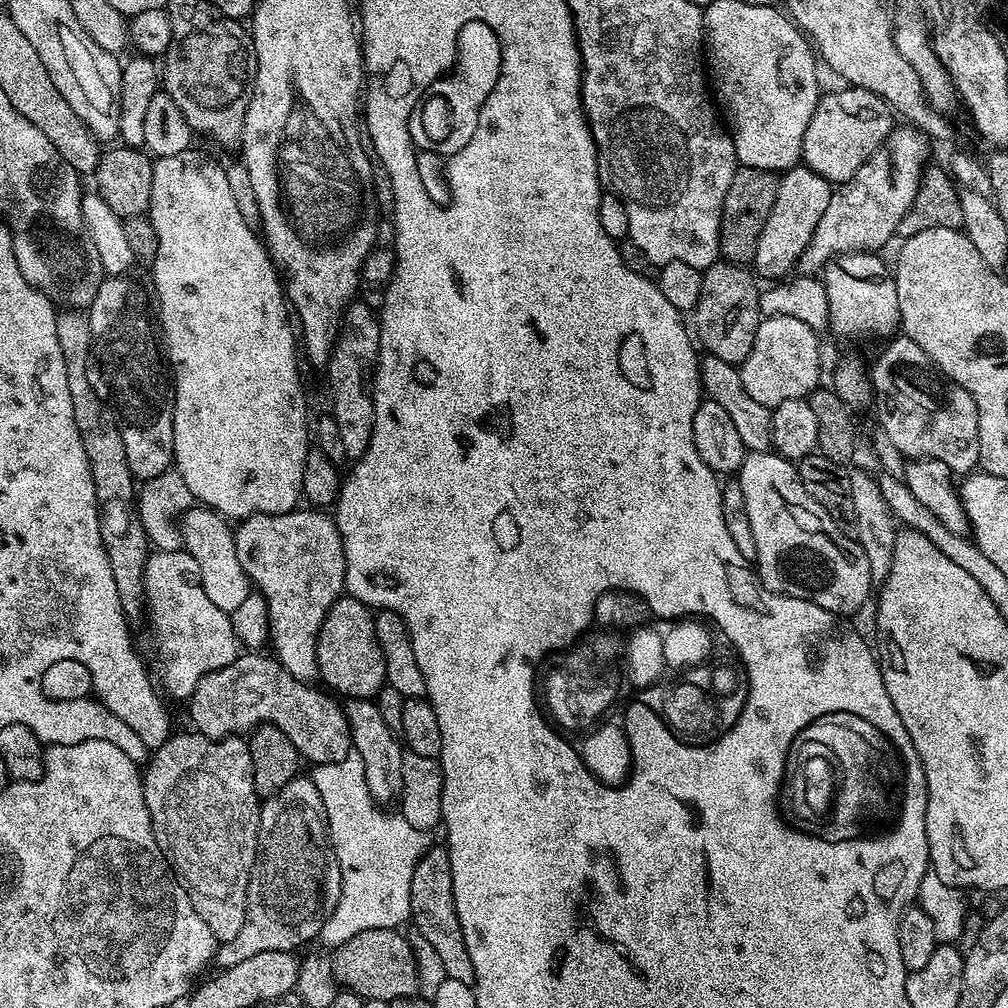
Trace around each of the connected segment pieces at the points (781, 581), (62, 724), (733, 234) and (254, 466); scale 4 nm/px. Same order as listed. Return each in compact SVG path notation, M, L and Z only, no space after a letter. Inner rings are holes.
M774 450L767 452L748 452L740 467L738 479L742 486L742 494L746 497L746 514L750 518L750 530L754 530L754 550L756 551L754 567L760 577L760 583L764 585L765 589L769 592L777 592L781 598L809 600L812 605L826 610L829 614L858 611L867 602L868 595L871 592L873 595L874 592L872 575L870 574L870 562L866 562L866 550L862 550L860 543L849 535L845 529L841 528L834 518L830 518L830 514L826 514L826 510L822 510L822 506L818 506L818 502L814 502L814 498L810 498L806 486L800 480L799 467L793 461L785 458L785 456L778 455Z
M39 685L36 687L36 696L24 696L24 700L20 700L20 708L24 708L21 725L30 726L30 730L34 730L36 737L45 745L76 744L78 741L98 738L102 742L112 740L114 746L118 746L118 750L122 750L131 760L144 762L149 759L150 752L138 734L95 699L51 700ZM32 708L36 708L36 716L32 716Z
M737 167L730 182L730 190L726 190L720 219L720 254L723 259L729 260L732 264L752 264L754 254L758 250L762 226L766 226L766 218L770 218L770 210L774 210L774 198L778 198L779 185L780 176L777 173Z
M196 151L161 156L153 163L154 186L150 186L150 206L146 213L147 219L152 219L152 232L156 235L156 261L152 264L152 280L156 283L154 296L158 301L158 327L166 349L166 360L170 365L170 376L174 381L174 468L175 471L180 471L179 479L186 482L189 497L193 501L212 509L213 512L219 512L225 518L239 522L245 516L255 516L258 512L267 516L280 516L283 512L293 511L299 505L296 503L301 503L304 491L302 470L306 466L306 454L310 447L308 404L304 401L304 388L300 385L300 368L296 365L298 336L297 333L296 336L292 333L290 305L276 265L268 257L268 250L257 229L246 226L246 218L242 218L238 205L234 203L230 182L226 182L224 164L211 160L204 152Z

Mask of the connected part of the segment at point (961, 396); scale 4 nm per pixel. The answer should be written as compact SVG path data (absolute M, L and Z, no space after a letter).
M900 334L885 344L888 345L870 367L872 398L876 420L884 431L883 439L893 444L905 458L946 462L954 474L971 473L982 455L974 398L941 374L922 346L909 336Z

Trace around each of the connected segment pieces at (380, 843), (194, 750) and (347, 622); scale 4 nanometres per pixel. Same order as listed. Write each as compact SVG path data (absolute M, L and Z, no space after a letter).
M355 750L342 762L318 764L310 778L322 798L328 819L328 841L340 867L340 897L328 921L320 928L319 943L335 950L362 930L399 929L408 924L410 910L410 878L414 866L430 847L429 833L415 829L400 814L387 816L366 786L362 758Z
M191 731L189 732L184 732L181 736L177 736L177 734L170 735L161 748L157 748L156 751L151 753L150 759L146 764L148 769L145 767L142 772L144 797L146 798L146 806L150 810L152 829L156 835L156 841L162 850L164 859L168 861L168 867L172 869L173 876L188 891L188 897L194 906L194 910L198 910L198 918L202 918L206 922L206 926L210 926L210 934L214 934L217 942L225 944L230 942L230 938L237 936L238 930L242 930L244 919L246 918L246 890L248 889L252 863L256 857L256 839L258 838L258 826L260 825L260 804L258 803L256 787L254 786L252 759L250 758L250 750L247 743L240 738L212 740L209 736L201 736L193 734Z
M342 594L330 606L316 639L316 671L337 697L372 700L385 691L388 671L378 642L376 618L373 609L357 596Z

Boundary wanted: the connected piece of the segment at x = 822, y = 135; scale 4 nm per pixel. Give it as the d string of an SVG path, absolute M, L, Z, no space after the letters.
M841 86L837 92L825 91L820 97L818 106L814 110L814 118L810 118L810 126L806 126L806 138L802 138L802 157L803 167L814 170L822 178L826 178L829 184L835 186L844 184L874 155L888 140L894 127L894 112L889 107L887 101L882 97L876 96L869 89L853 86Z

